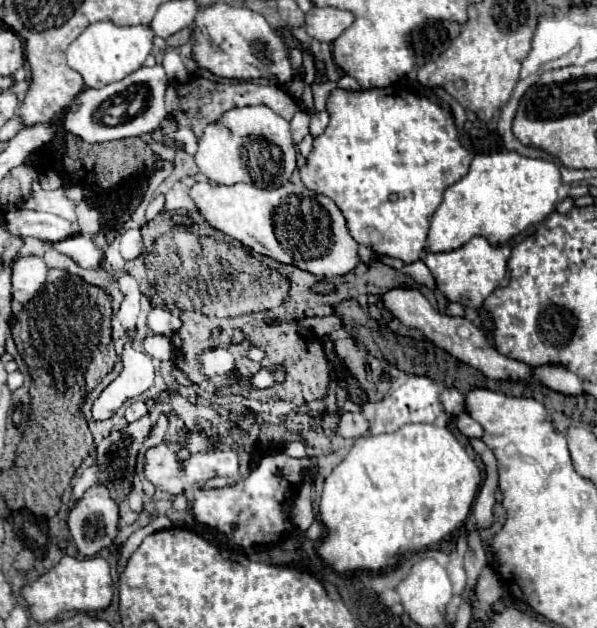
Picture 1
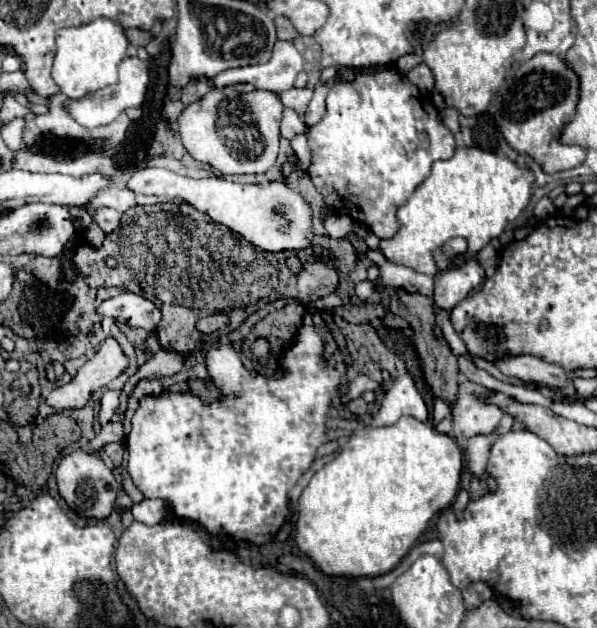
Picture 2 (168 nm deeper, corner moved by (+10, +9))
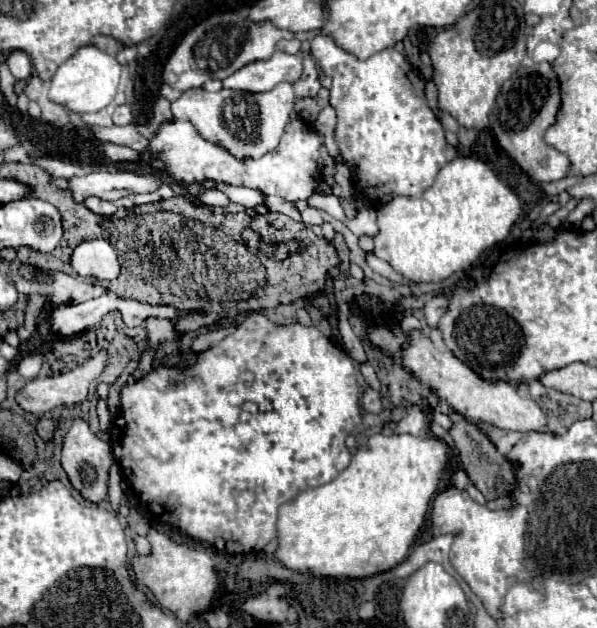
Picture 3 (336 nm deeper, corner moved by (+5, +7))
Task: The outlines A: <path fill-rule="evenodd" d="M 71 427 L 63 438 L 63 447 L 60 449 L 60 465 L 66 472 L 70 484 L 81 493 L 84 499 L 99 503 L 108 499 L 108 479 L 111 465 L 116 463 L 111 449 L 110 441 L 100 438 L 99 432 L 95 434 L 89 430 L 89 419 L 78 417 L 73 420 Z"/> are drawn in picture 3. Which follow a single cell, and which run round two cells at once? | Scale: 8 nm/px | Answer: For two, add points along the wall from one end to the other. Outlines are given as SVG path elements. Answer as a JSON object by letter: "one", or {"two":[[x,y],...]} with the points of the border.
{"A":"one"}

